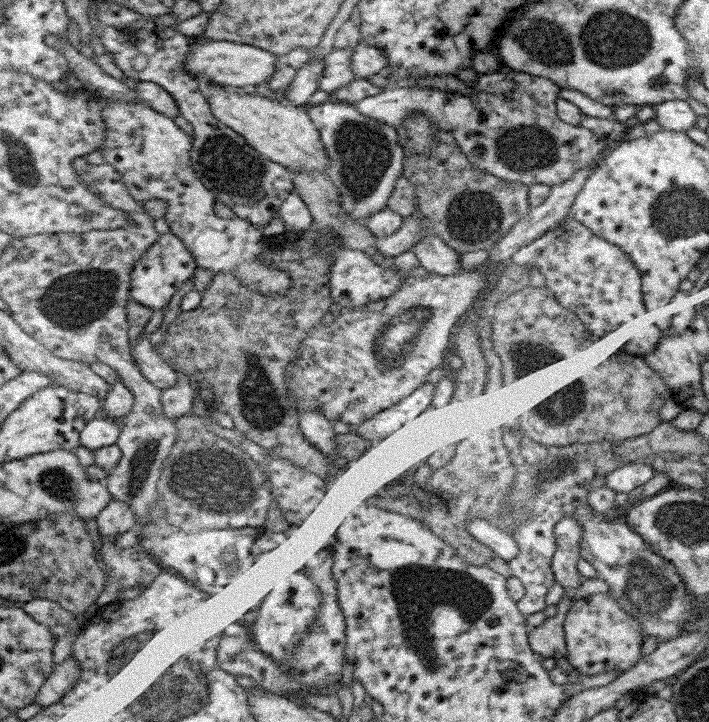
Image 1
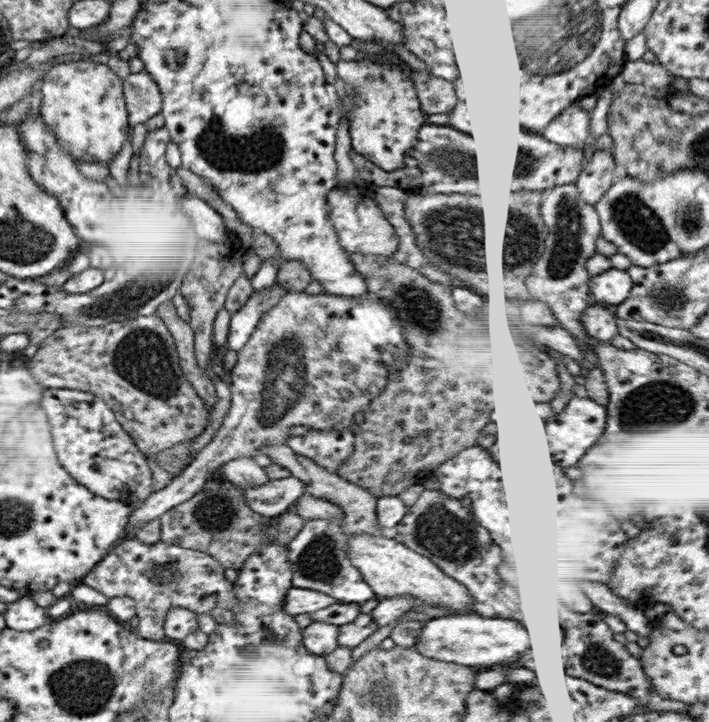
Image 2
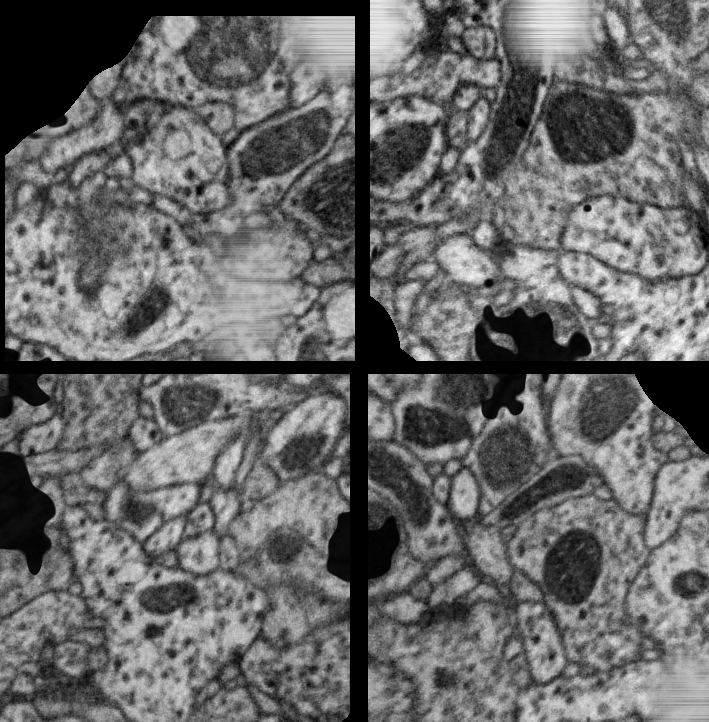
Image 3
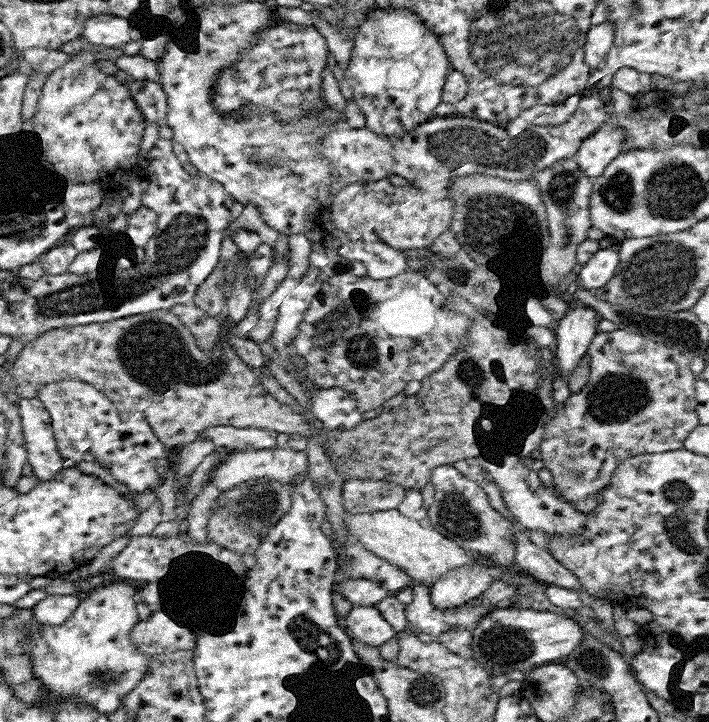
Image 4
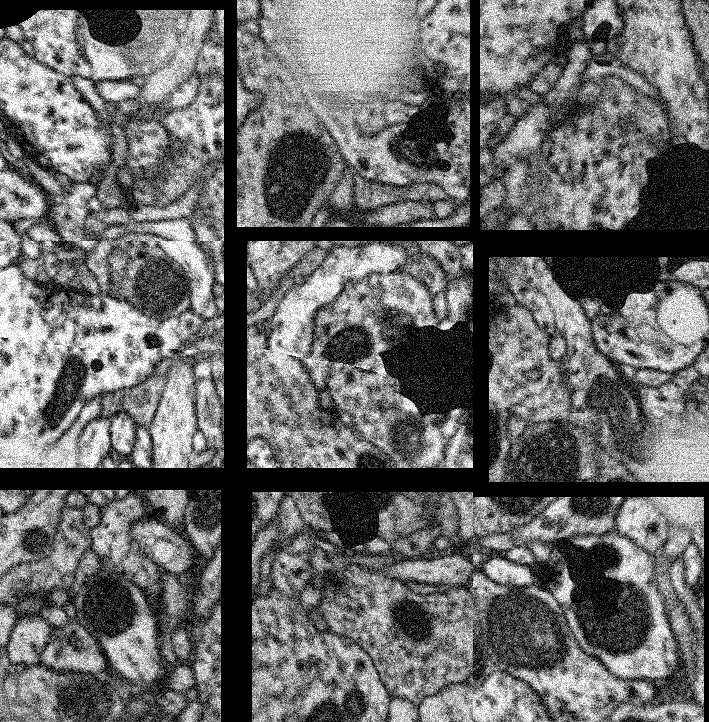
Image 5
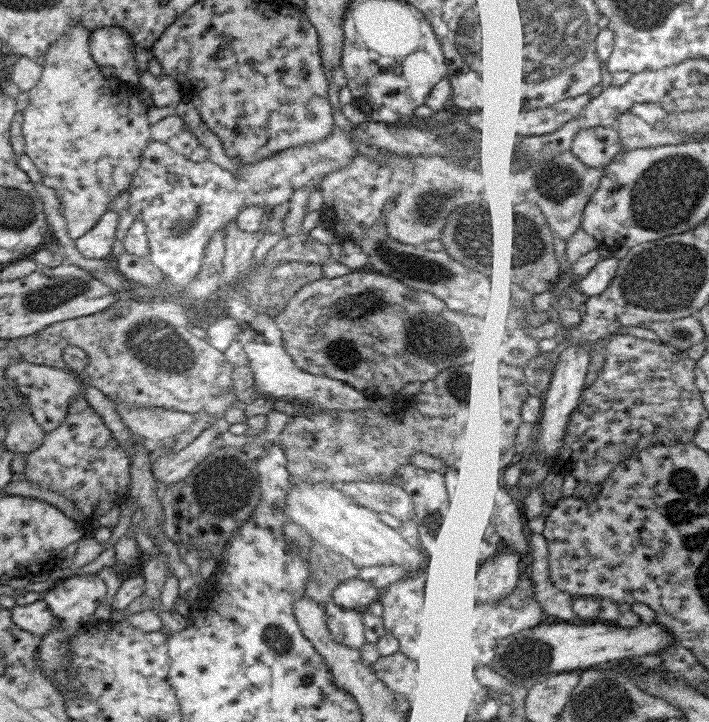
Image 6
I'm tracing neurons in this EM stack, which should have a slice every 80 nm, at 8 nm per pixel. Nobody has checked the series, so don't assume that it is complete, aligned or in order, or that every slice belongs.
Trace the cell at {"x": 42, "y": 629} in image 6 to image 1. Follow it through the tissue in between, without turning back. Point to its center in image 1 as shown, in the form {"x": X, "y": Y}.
{"x": 677, "y": 114}

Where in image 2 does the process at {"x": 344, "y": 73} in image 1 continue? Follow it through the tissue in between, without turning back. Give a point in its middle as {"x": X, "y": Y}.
{"x": 352, "y": 635}

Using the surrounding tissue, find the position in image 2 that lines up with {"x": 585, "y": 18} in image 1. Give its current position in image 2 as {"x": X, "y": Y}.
{"x": 113, "y": 702}

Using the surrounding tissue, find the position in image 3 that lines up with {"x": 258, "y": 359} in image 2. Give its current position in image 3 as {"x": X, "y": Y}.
{"x": 646, "y": 25}

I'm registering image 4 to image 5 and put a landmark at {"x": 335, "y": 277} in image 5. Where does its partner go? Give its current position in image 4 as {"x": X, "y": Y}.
{"x": 294, "y": 355}

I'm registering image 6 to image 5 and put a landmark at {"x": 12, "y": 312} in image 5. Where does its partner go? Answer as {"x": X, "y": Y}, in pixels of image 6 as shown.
{"x": 212, "y": 658}

